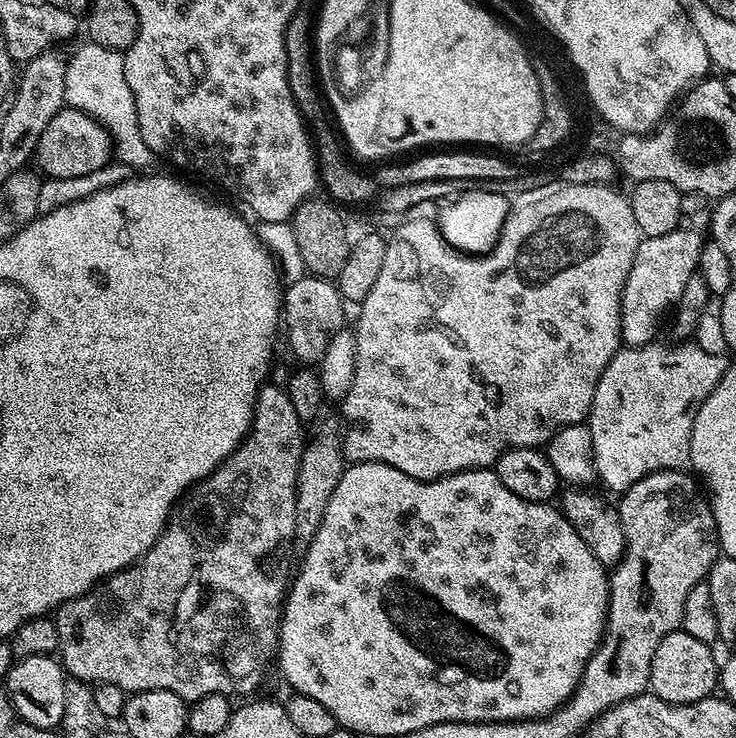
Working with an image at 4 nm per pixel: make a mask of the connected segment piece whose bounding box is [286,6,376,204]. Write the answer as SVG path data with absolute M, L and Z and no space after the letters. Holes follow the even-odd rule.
M301 6L296 9L296 15L286 26L286 58L288 59L288 81L292 96L296 100L305 121L311 122L310 132L315 140L315 149L318 157L318 180L330 195L333 201L341 200L344 204L360 204L372 191L376 184L368 176L359 176L352 169L350 161L344 157L345 149L338 139L337 133L328 129L328 124L320 120L326 112L325 105L320 105L320 92L316 89L316 76L318 77L318 64L314 59L314 16ZM316 120L316 121L312 121ZM340 146L342 149L340 149Z

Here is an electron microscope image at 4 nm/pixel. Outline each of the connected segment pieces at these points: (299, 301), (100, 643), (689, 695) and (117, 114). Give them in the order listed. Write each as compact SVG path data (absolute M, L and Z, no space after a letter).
M304 274L299 279L293 279L288 285L282 292L282 332L283 335L288 335L288 348L301 360L301 365L319 365L334 333L345 327L346 301L335 283L321 276Z
M272 382L265 383L261 388L260 393L256 395L256 411L252 413L252 426L248 430L248 435L245 436L242 443L232 451L231 456L224 459L223 464L220 465L216 471L210 473L205 480L201 480L199 484L195 485L183 497L182 503L175 509L174 515L169 519L164 532L154 542L154 546L146 555L137 560L130 568L125 568L123 572L117 572L115 576L111 577L107 582L101 583L99 586L92 589L91 592L86 593L85 596L79 596L73 600L68 600L60 605L54 613L54 619L58 626L58 634L60 635L60 647L58 649L59 659L64 665L64 671L69 677L85 682L91 682L93 685L99 686L101 684L113 684L118 686L124 693L131 694L134 692L149 692L150 690L166 690L178 694L185 702L191 702L202 698L206 694L218 694L219 692L225 694L233 694L232 692L252 692L260 684L260 679L264 676L264 667L268 663L273 663L274 653L278 648L278 641L280 638L280 613L282 605L286 599L286 589L290 584L290 572L288 576L288 551L291 553L294 548L294 541L296 539L296 531L294 530L294 502L296 501L296 479L299 474L300 459L303 456L306 445L306 435L304 436L305 425L300 422L297 411L294 410L293 403L288 397L287 391L283 387L275 388Z
M682 630L666 634L662 642L658 642L658 650L654 650L654 662L650 662L651 695L665 700L667 704L689 704L698 702L713 695L718 688L718 660L713 645L698 642L698 638L690 638Z
M84 42L72 57L67 57L64 94L67 107L90 114L99 124L107 128L114 143L115 159L119 163L134 170L151 169L148 167L154 163L154 157L150 146L142 142L138 114L134 106L134 94L130 94L130 86L126 86L123 52L115 52L106 46Z

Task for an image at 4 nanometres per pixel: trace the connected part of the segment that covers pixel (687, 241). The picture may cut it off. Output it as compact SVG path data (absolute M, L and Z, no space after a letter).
M681 226L670 234L661 236L645 236L641 239L638 250L634 254L634 262L630 266L630 274L626 274L626 286L622 290L622 306L620 307L620 338L625 345L651 344L657 339L656 327L664 316L664 311L671 309L682 298L682 290L686 290L686 282L697 275L700 263L700 248L705 244L705 237L695 227Z

